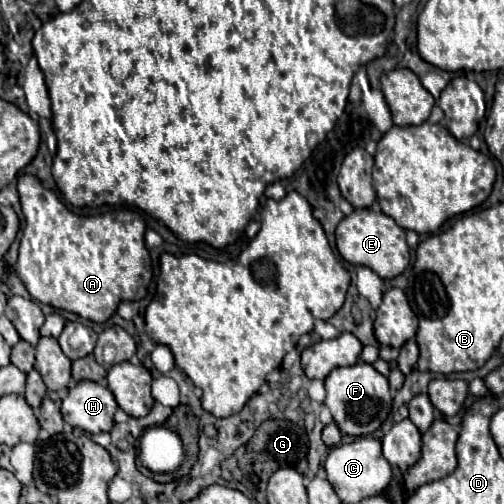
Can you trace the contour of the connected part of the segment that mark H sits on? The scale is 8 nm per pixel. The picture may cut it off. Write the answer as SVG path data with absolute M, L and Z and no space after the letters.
M80 380L76 386L68 390L68 396L62 400L62 416L72 428L80 428L88 434L100 434L108 432L114 426L114 412L118 410L114 394L92 380Z

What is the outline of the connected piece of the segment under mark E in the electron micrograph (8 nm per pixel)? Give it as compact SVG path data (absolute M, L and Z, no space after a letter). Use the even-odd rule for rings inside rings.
M356 208L350 216L342 218L336 228L336 248L346 262L354 266L368 266L380 278L396 278L410 262L410 250L406 244L404 228L400 228L384 212L374 212L370 208Z

